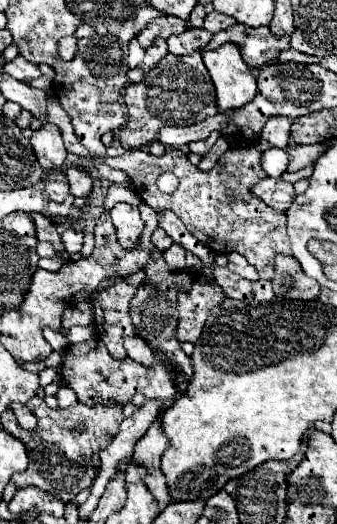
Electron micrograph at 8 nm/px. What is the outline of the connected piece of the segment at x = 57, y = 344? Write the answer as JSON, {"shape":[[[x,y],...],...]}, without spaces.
{"shape":[[[44,329],[44,339],[52,345],[52,349],[54,349],[56,353],[60,353],[60,351],[64,351],[64,349],[68,347],[66,337],[64,337],[62,333],[54,333],[54,331],[50,331],[50,329]]]}

